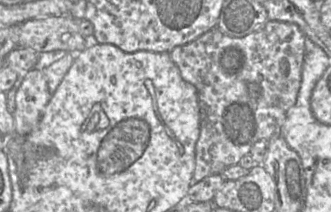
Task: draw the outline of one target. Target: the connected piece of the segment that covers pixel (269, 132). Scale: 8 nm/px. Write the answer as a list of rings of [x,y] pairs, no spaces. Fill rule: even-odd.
[[[268,20],[241,38],[230,37],[215,27],[169,52],[183,80],[194,85],[197,90],[200,134],[195,144],[193,182],[221,174],[228,167],[238,164],[257,141],[282,136],[287,112],[294,105],[301,85],[306,39],[296,24]]]

